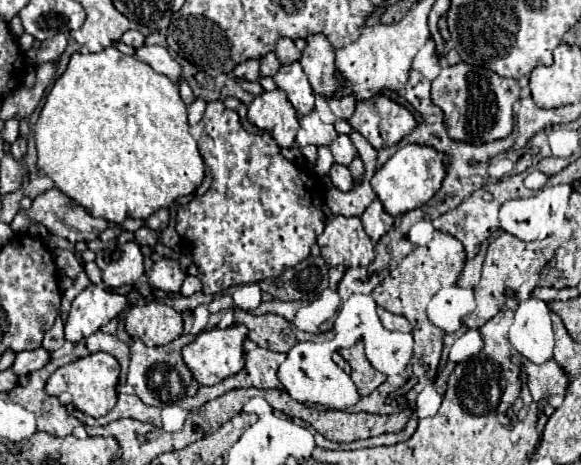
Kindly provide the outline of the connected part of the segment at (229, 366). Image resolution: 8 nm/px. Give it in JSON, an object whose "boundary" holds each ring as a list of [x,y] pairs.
{"boundary":[[[230,326],[230,328],[224,328],[224,330],[222,328],[204,330],[196,336],[194,342],[190,342],[182,348],[182,358],[200,384],[214,386],[214,384],[222,382],[224,378],[238,374],[244,368],[242,344],[246,340],[246,334],[248,334],[246,326]]]}

